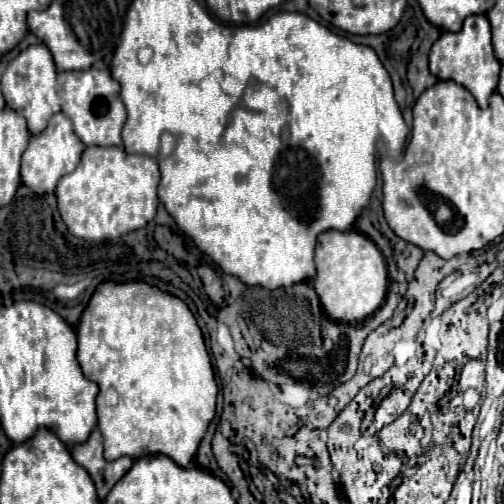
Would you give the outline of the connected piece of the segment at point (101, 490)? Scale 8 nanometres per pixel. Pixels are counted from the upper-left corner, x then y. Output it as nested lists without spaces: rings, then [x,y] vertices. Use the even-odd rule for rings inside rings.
[[[94,428],[86,444],[78,444],[70,448],[72,458],[92,476],[98,498],[104,500],[112,486],[128,472],[132,466],[132,458],[122,456],[118,460],[106,460],[104,458],[104,448],[102,448],[102,434]]]

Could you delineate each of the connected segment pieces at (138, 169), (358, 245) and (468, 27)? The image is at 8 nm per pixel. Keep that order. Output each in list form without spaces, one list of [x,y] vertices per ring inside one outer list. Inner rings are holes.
[[[88,146],[78,168],[56,186],[58,212],[72,236],[90,242],[114,240],[144,228],[156,216],[158,182],[158,158],[126,154],[116,146]]]
[[[328,230],[318,238],[314,262],[316,278],[312,280],[312,286],[322,302],[324,312],[334,322],[358,324],[370,318],[384,304],[388,290],[388,270],[382,252],[368,236],[356,230],[350,232]]]
[[[484,14],[470,16],[464,20],[460,32],[442,32],[430,50],[430,72],[438,80],[452,80],[458,86],[464,86],[472,92],[472,96],[476,96],[480,108],[488,108],[488,98],[496,92],[500,76],[500,62],[492,50],[488,18]]]

